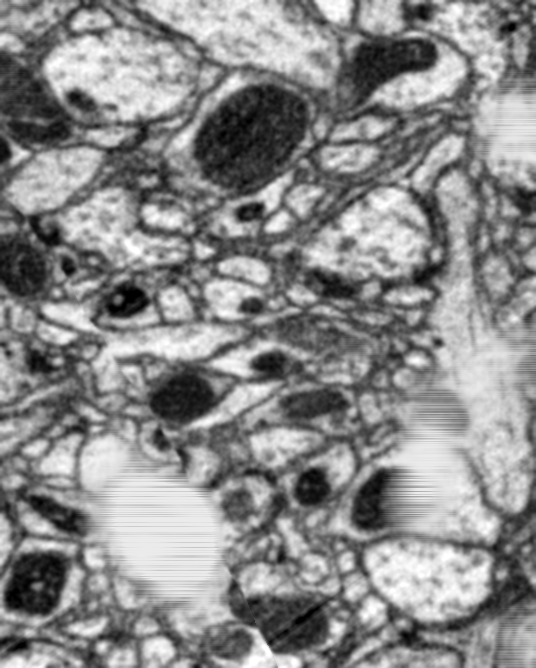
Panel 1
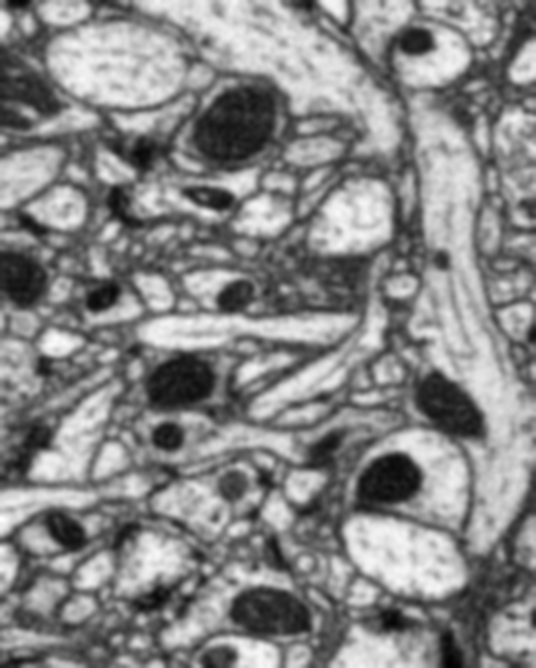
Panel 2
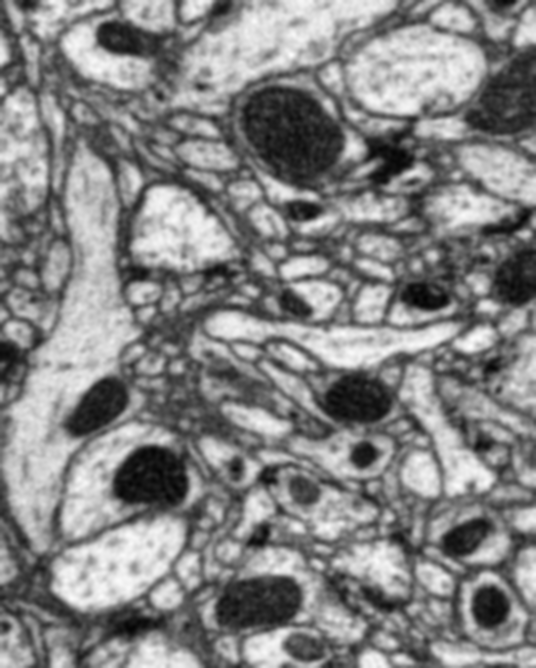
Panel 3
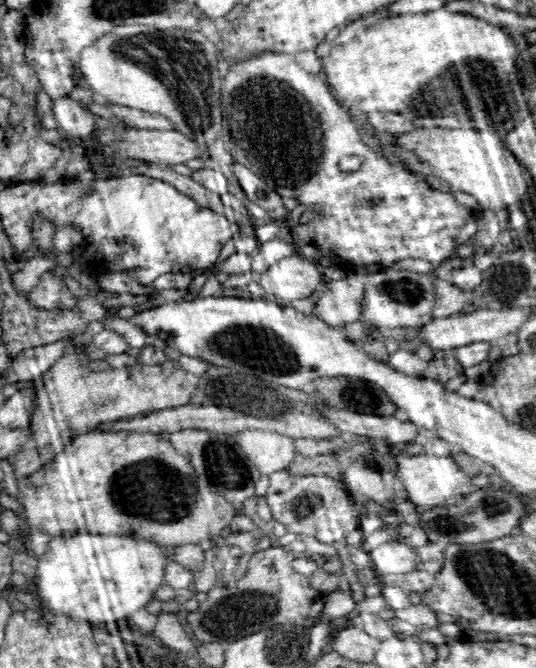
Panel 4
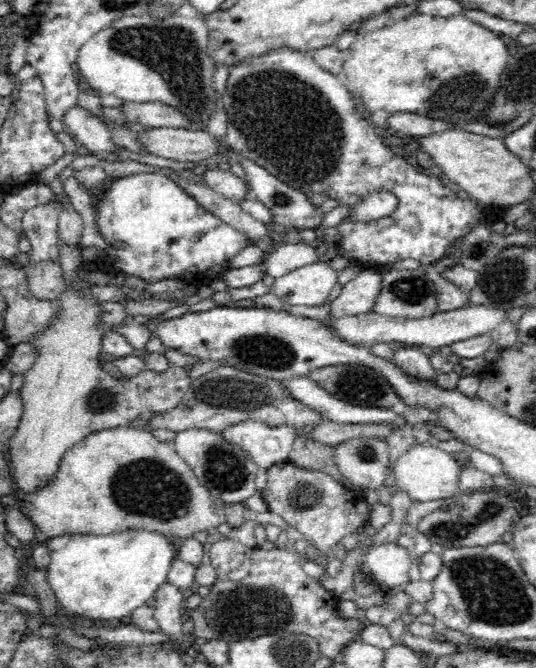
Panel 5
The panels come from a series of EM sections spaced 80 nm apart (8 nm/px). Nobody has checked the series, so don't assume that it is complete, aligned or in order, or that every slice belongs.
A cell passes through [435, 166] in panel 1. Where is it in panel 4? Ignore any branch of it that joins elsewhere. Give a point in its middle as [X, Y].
[77, 121]

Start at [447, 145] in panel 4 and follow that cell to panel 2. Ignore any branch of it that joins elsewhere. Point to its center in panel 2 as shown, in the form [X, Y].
[4, 183]

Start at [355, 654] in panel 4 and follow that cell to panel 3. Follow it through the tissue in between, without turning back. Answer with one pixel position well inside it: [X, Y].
[375, 665]

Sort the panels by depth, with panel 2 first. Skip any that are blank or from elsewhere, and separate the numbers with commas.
2, 3, 1, 5, 4

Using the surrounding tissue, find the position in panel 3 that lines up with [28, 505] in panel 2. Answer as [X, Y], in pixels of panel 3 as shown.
[501, 512]

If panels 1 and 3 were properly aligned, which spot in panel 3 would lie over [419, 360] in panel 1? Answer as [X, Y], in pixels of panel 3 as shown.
[131, 351]

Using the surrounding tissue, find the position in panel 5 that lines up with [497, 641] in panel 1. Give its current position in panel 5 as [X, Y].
[44, 630]

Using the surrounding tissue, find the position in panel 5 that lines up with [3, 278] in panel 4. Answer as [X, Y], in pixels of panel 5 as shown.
[1, 274]

